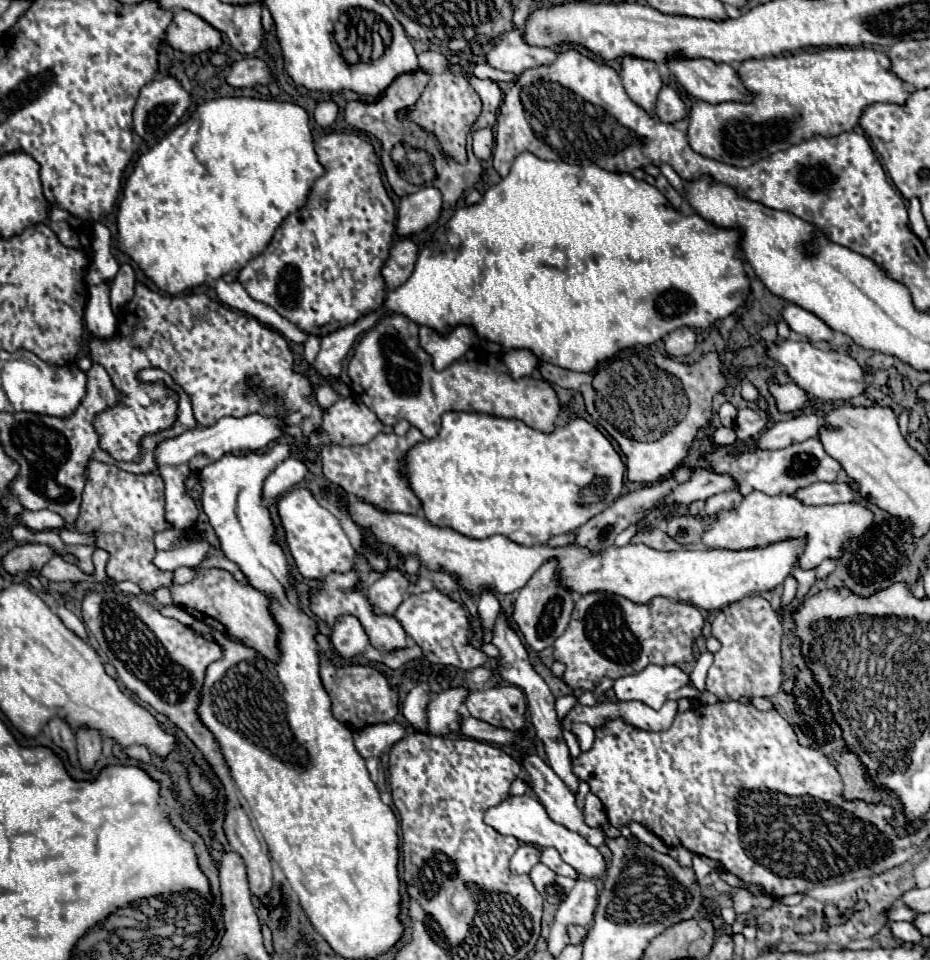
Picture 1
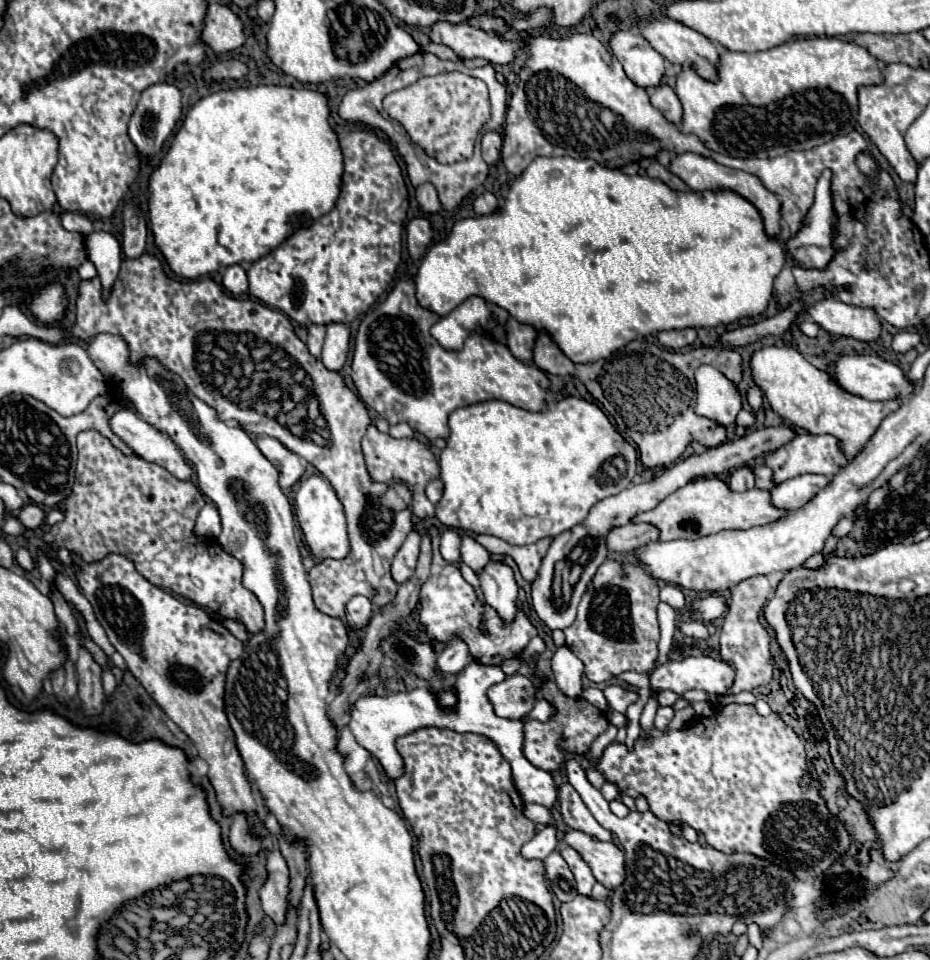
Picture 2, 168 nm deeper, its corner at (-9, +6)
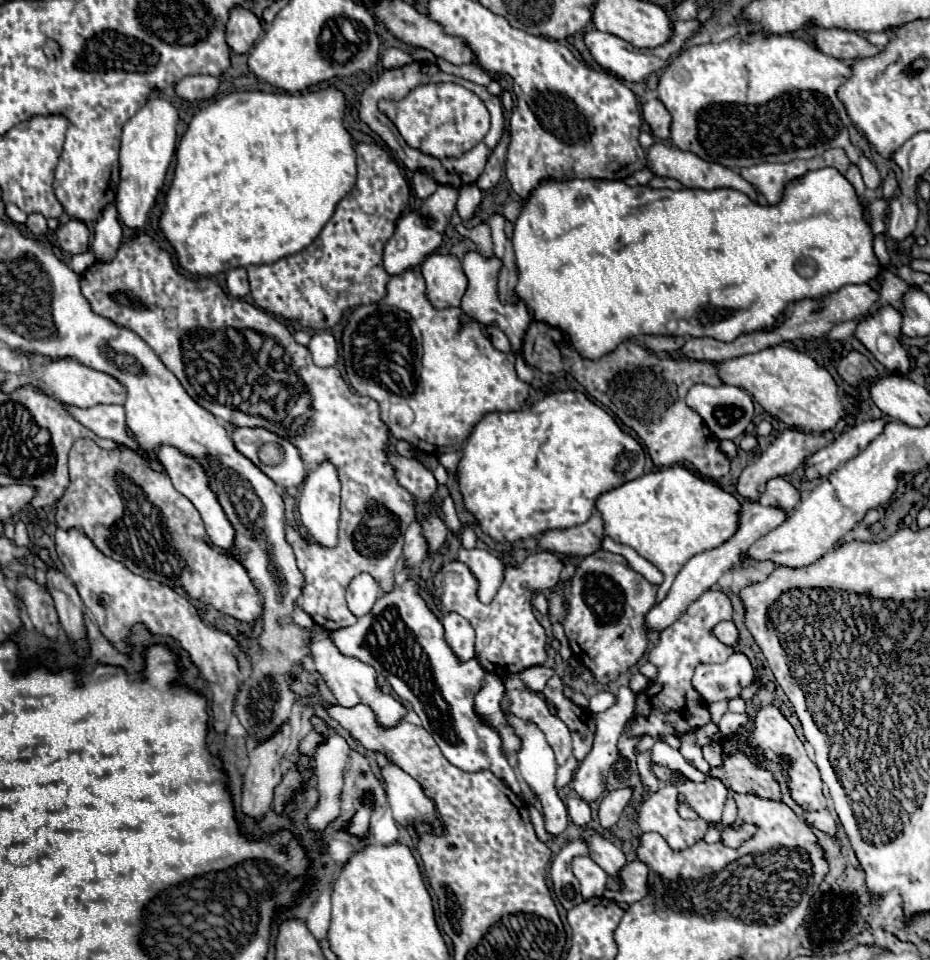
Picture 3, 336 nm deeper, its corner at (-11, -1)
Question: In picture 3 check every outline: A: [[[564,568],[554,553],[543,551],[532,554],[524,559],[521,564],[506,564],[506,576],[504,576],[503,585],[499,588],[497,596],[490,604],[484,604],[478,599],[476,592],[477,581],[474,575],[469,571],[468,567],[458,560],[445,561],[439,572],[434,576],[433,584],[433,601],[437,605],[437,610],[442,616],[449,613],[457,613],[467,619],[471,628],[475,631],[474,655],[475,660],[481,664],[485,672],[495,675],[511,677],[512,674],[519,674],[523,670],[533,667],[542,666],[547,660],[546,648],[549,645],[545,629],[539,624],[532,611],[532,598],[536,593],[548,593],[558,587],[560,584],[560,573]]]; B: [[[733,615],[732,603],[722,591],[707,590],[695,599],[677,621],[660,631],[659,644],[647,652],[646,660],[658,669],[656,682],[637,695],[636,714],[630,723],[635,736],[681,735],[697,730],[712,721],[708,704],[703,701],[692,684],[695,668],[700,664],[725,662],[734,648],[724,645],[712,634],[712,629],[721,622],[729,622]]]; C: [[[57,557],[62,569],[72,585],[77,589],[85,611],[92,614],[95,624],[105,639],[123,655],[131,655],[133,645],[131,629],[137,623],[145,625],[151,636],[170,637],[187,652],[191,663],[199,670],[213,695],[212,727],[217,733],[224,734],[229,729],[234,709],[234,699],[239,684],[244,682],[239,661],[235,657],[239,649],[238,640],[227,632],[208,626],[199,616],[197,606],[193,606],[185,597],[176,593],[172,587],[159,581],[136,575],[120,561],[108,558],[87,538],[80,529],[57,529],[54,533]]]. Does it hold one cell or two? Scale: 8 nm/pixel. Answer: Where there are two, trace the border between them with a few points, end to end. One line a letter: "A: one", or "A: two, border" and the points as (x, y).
A: one
B: one
C: one

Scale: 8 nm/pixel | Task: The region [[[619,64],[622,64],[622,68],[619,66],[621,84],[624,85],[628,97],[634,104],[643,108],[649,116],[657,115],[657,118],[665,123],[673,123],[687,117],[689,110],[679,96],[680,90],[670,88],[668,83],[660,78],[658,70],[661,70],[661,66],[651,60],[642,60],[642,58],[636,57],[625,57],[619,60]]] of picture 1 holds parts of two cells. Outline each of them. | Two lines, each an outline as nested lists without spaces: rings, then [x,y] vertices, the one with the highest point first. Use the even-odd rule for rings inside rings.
[[[625,57],[619,60],[619,64],[622,64],[622,68],[619,66],[621,84],[628,97],[649,116],[655,116],[658,93],[665,83],[658,72],[661,66],[636,57]]]
[[[668,83],[662,85],[658,93],[656,104],[656,115],[662,122],[673,123],[677,120],[683,120],[689,114],[686,104],[679,96],[680,90],[670,88]]]

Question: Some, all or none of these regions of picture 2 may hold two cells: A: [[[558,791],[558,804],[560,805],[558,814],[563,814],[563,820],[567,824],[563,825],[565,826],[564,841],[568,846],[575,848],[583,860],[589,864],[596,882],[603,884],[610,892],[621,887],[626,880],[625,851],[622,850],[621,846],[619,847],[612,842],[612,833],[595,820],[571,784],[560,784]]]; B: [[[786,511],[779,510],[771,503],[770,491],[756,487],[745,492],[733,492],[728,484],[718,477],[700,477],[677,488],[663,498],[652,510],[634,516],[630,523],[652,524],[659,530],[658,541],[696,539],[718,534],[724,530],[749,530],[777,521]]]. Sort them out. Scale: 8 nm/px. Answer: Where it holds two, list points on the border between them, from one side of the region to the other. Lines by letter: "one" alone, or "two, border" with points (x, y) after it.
A: two, border (565, 828), (579, 829), (600, 841), (611, 841)
B: one

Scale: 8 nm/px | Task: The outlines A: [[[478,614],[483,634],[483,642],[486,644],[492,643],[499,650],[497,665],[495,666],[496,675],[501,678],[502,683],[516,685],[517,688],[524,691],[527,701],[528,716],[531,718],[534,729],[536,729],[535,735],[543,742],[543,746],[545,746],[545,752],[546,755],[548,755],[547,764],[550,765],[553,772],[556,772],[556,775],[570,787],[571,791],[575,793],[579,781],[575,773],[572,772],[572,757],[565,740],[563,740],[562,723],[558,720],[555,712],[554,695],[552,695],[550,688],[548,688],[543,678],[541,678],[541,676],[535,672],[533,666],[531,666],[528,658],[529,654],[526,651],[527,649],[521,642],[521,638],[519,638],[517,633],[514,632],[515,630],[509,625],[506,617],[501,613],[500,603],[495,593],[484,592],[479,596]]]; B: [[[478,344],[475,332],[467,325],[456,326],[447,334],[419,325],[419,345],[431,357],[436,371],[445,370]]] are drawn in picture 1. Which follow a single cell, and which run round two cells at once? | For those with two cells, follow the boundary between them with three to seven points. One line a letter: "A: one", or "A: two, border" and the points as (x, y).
A: two, border (501, 613), (497, 616), (493, 628), (492, 642)
B: one

